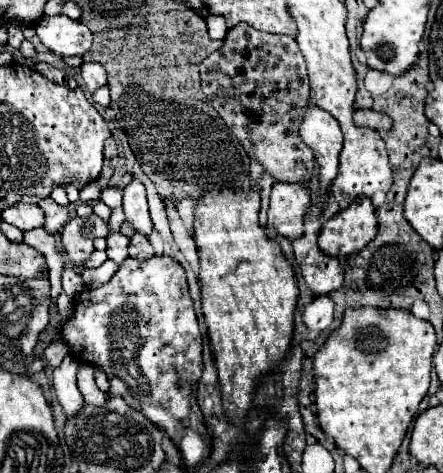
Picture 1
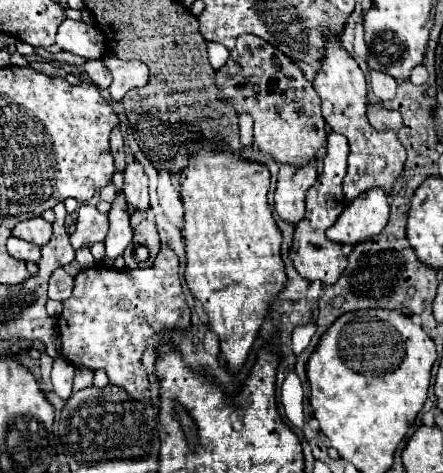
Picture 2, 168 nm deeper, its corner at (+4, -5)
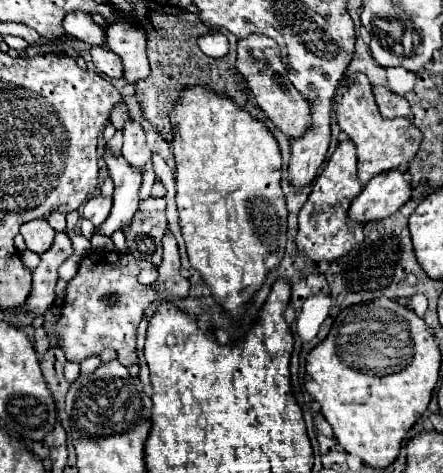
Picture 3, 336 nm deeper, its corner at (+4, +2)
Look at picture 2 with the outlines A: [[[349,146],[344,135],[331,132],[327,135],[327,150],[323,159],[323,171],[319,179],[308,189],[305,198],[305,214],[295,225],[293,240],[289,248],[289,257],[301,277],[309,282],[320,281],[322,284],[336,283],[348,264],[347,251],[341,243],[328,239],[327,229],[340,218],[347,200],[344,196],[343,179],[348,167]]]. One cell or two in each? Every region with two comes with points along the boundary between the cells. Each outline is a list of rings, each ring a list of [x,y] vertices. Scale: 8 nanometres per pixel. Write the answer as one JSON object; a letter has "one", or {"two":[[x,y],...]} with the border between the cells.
{"A":"one"}

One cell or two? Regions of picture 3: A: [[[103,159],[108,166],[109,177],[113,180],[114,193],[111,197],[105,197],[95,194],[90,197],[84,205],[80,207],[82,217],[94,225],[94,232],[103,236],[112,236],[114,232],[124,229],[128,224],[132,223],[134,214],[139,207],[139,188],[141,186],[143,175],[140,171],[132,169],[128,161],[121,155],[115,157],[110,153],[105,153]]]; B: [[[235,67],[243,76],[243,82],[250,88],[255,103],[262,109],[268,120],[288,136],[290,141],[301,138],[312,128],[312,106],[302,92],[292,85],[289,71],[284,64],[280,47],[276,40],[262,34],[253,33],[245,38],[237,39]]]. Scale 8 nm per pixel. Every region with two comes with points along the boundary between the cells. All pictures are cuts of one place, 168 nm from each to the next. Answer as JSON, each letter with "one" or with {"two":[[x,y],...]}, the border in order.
{"A":{"two":[[111,196],[109,213],[103,222],[94,227]]},"B":"one"}

